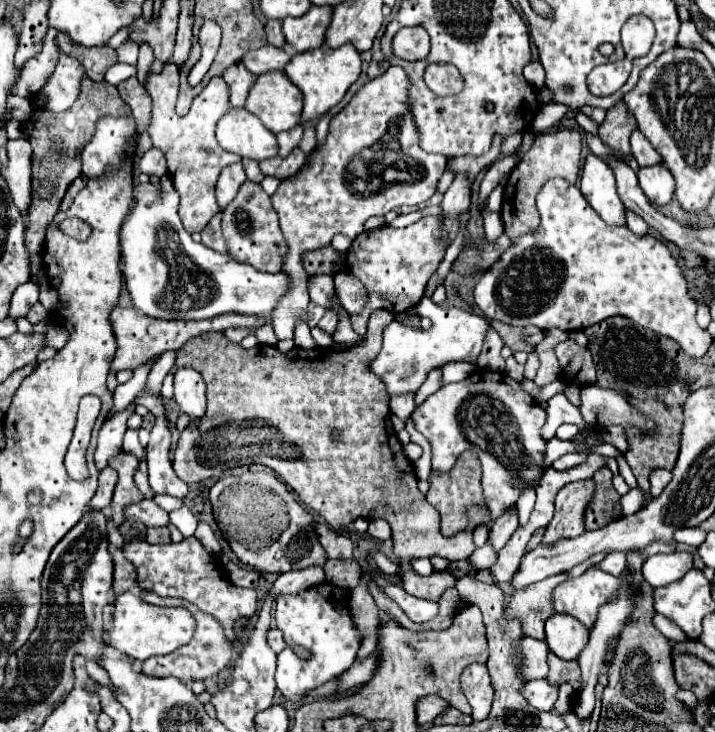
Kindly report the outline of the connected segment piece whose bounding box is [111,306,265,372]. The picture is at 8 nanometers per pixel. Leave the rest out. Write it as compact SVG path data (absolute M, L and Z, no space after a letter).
M115 306L111 312L111 324L115 330L117 338L117 354L113 358L113 370L135 370L137 366L145 364L157 354L163 354L167 350L179 350L189 338L195 338L207 330L227 330L229 326L235 328L257 328L263 326L265 320L261 316L245 316L245 314L223 314L219 318L209 318L209 320L161 320L157 318L147 318L143 314L137 314L133 308L121 308Z

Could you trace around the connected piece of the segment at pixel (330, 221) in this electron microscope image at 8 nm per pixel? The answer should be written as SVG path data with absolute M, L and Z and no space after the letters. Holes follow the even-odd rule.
M391 66L383 76L367 82L353 100L331 120L325 142L311 152L303 168L293 176L279 184L277 192L271 196L273 208L279 214L279 224L287 242L287 254L283 260L281 272L291 278L287 294L279 300L279 306L271 312L271 326L277 340L293 338L297 322L307 322L307 272L303 268L303 254L309 250L317 250L329 246L335 234L345 234L349 238L357 238L363 232L363 224L371 216L385 216L389 210L397 206L413 206L427 202L435 190L437 182L445 170L447 158L439 154L427 154L419 146L419 128L415 126L415 118L411 118L409 108L409 78L407 72L399 66ZM389 124L399 128L397 142L401 144L401 152L407 154L407 162L413 168L413 178L409 182L393 182L385 184L381 194L375 196L351 196L347 186L347 164L359 154L363 148L373 146L385 134Z

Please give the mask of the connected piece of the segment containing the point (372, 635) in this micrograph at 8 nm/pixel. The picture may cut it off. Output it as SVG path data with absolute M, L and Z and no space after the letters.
M357 584L353 590L351 590L351 602L349 602L349 608L351 608L351 614L355 616L355 622L357 622L357 628L363 636L361 640L361 648L359 648L359 656L357 658L363 658L363 656L369 656L377 642L379 642L379 624L381 624L381 612L373 600L373 596L369 594L367 586L365 584Z

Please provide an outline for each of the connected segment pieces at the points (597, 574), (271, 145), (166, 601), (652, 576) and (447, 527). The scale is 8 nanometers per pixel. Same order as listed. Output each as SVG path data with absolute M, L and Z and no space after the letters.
M591 568L577 578L567 578L553 590L553 608L559 614L571 614L587 630L595 624L595 614L619 588L619 578Z
M229 108L217 122L217 142L241 158L265 160L279 152L275 134L247 108Z
M141 592L141 598L147 602L147 604L157 604L157 606L185 606L191 616L195 618L197 626L195 626L195 634L191 638L189 644L181 646L179 650L167 654L167 656L155 656L155 658L149 658L147 662L143 662L143 674L147 676L157 676L157 678L167 678L167 676L173 676L173 678L179 678L181 682L189 682L189 680L205 680L209 676L215 676L219 670L223 670L229 660L231 660L231 644L225 640L225 634L223 634L223 628L221 624L209 616L209 614L203 614L199 608L195 608L191 602L187 600L179 600L179 598L161 598L153 592Z
M671 552L671 554L655 554L649 556L643 564L643 576L653 588L667 586L677 582L693 568L693 554L691 552Z
M463 452L455 466L449 472L435 472L429 474L429 492L426 500L441 512L441 528L445 536L457 534L467 524L465 510L469 504L483 504L483 490L481 490L481 464L473 452Z

